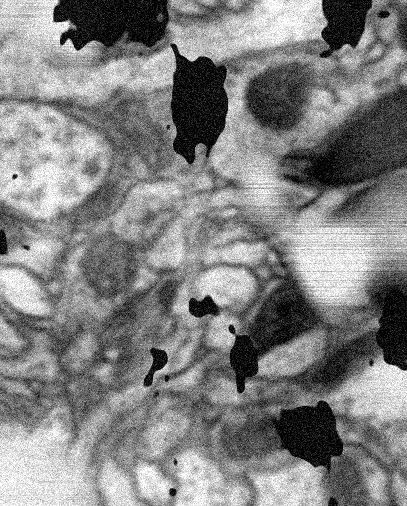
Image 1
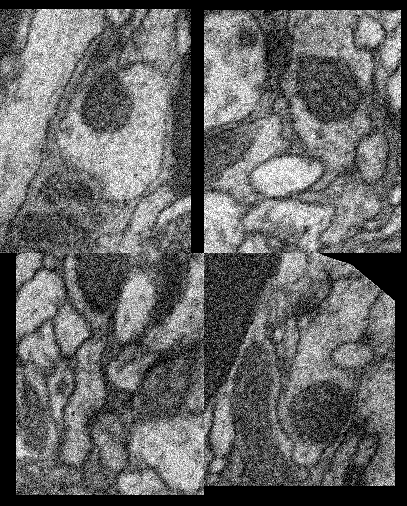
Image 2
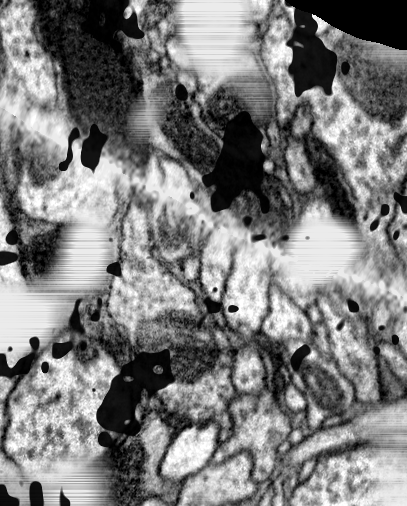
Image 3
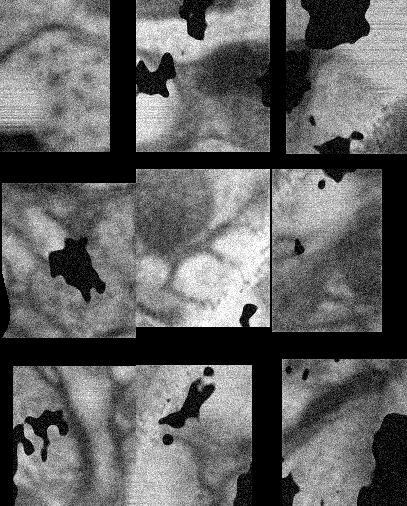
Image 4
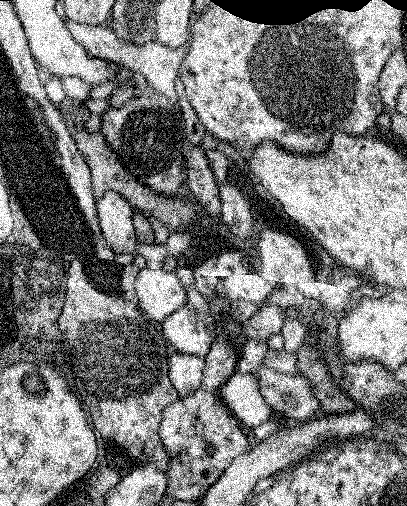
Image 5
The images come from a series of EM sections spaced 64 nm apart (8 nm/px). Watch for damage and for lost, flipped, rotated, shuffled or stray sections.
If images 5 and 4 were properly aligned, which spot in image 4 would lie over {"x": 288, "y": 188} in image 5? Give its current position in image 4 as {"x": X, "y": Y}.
{"x": 347, "y": 426}

